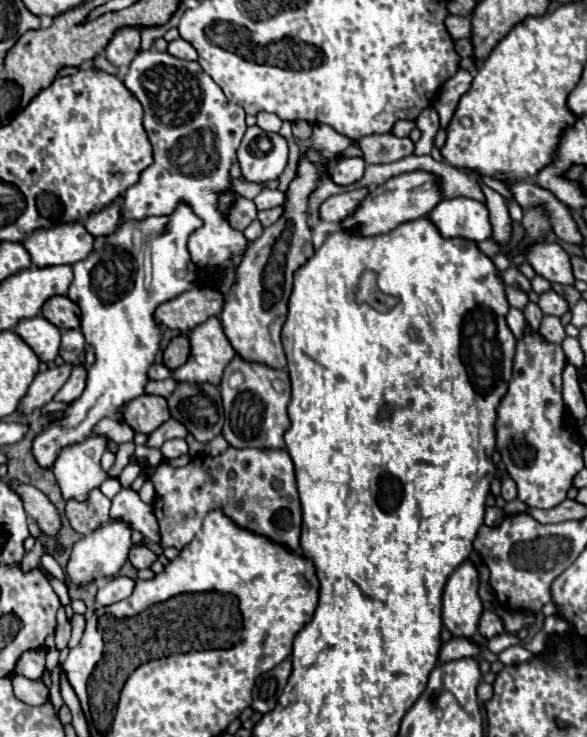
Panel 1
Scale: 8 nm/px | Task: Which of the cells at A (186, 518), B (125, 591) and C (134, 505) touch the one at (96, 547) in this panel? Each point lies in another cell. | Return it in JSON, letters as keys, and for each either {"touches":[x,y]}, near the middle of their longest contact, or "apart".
{"A":"apart","B":{"touches":[108,577]},"C":{"touches":[125,522]}}

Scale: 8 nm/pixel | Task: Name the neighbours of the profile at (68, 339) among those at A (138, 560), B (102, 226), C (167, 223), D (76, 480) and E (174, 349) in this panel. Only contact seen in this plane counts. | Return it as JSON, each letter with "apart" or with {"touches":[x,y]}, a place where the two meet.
{"A":"apart","B":"apart","C":{"touches":[83,336]},"D":"apart","E":"apart"}

